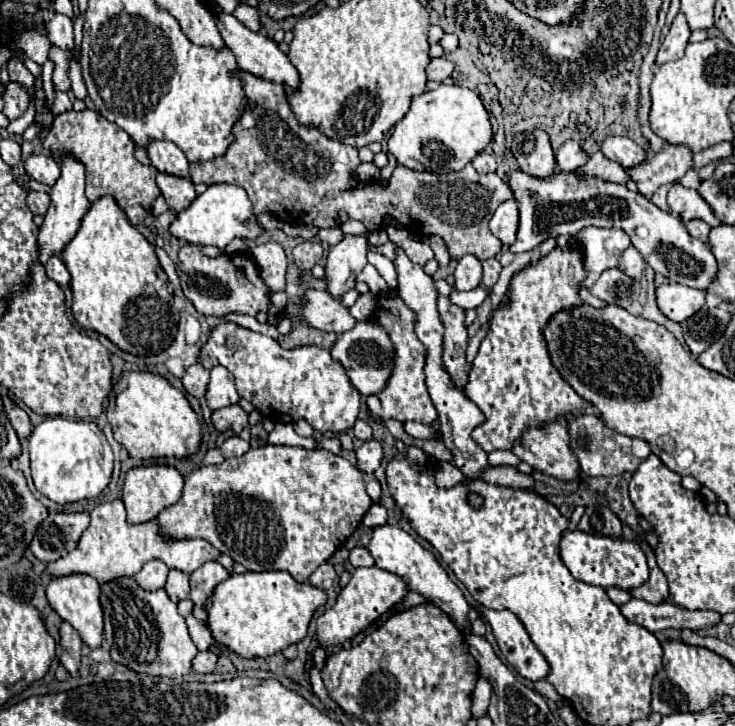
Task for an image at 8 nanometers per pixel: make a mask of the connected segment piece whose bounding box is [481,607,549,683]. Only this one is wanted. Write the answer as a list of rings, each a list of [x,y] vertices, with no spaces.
[[[481,607],[481,613],[493,627],[497,645],[507,659],[507,663],[531,683],[537,679],[545,679],[549,673],[549,663],[533,645],[529,633],[525,631],[519,617],[507,609],[493,611]]]

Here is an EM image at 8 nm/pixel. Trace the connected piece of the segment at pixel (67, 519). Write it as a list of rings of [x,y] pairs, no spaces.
[[[49,513],[39,525],[29,549],[39,561],[55,561],[77,547],[77,541],[87,527],[87,513]]]

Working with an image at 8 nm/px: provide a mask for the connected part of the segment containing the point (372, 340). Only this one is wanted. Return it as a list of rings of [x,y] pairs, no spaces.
[[[375,319],[359,321],[351,331],[339,335],[335,347],[331,349],[331,355],[337,361],[341,361],[351,383],[365,397],[375,395],[381,389],[385,389],[385,385],[391,377],[391,371],[393,371],[393,343],[389,341],[389,335],[385,333],[385,329],[381,329],[381,325],[377,325]]]

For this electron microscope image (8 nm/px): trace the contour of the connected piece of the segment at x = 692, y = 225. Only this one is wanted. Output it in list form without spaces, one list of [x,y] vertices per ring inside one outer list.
[[[701,219],[687,221],[687,223],[685,223],[685,227],[689,229],[689,235],[691,235],[691,237],[701,239],[701,241],[705,241],[705,239],[707,239],[707,235],[709,235],[709,231],[711,231],[711,227],[709,227],[705,221],[701,221]]]

